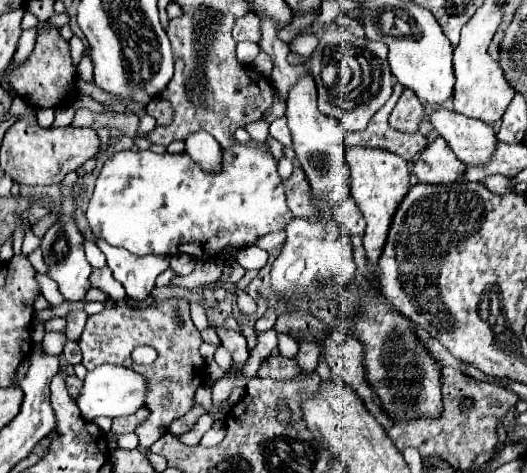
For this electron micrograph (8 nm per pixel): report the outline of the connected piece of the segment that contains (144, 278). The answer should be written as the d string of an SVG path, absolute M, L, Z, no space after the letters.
M98 240L98 248L106 254L106 262L114 274L114 278L118 282L122 282L122 286L126 288L126 294L134 300L144 300L148 296L148 292L154 286L154 280L158 278L160 272L164 272L168 268L168 260L170 256L134 256L124 248L114 248L102 240Z

